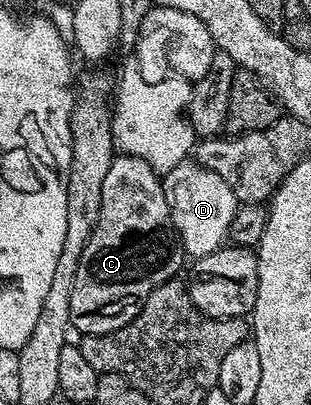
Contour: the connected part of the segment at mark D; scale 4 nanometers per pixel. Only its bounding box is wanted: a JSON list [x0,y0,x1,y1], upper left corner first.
[162,160,237,259]

